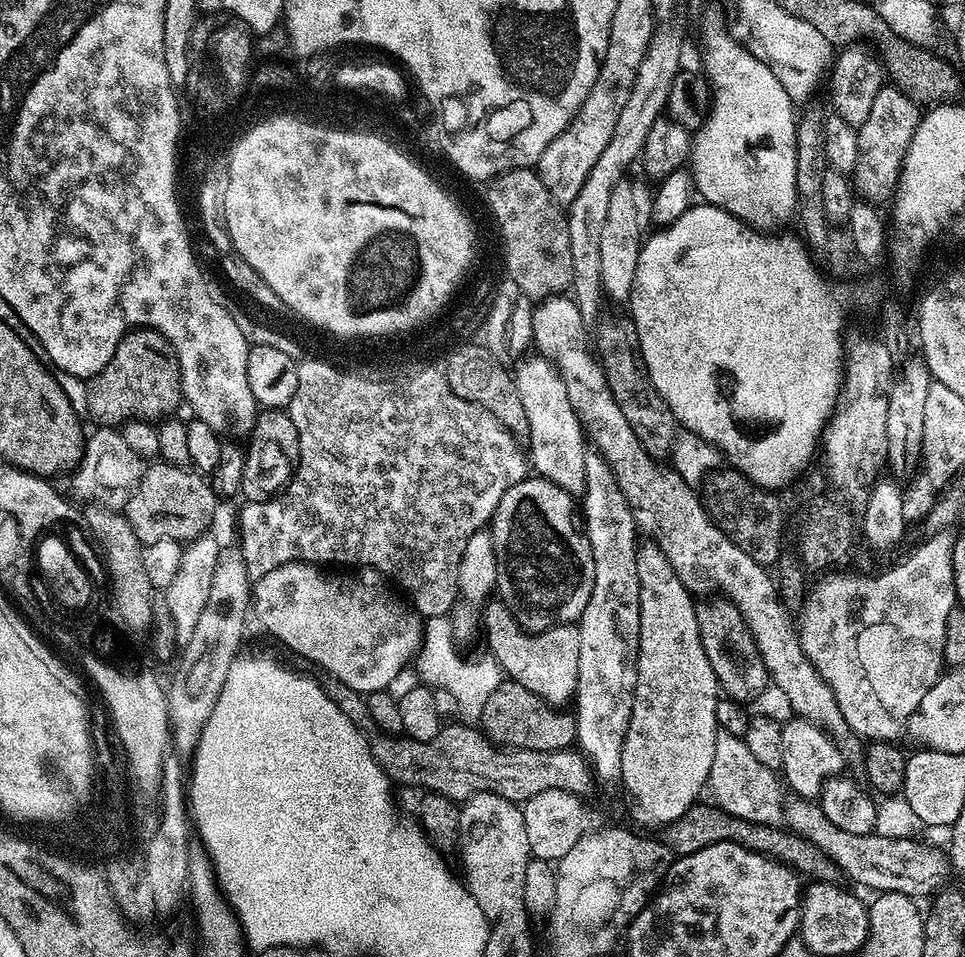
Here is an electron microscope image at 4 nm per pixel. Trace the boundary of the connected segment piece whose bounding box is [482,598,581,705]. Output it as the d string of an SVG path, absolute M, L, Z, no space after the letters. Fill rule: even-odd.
M492 598L487 601L482 615L482 632L488 635L487 651L500 663L501 669L506 673L509 681L516 681L522 686L540 696L541 699L549 700L559 705L563 700L571 701L576 694L578 678L578 660L581 643L579 641L579 627L575 623L555 624L553 628L547 628L545 632L526 634L520 624L510 614L504 601Z

